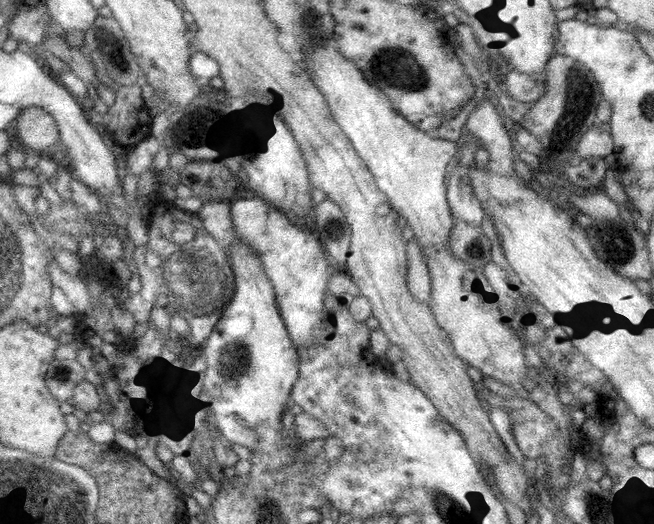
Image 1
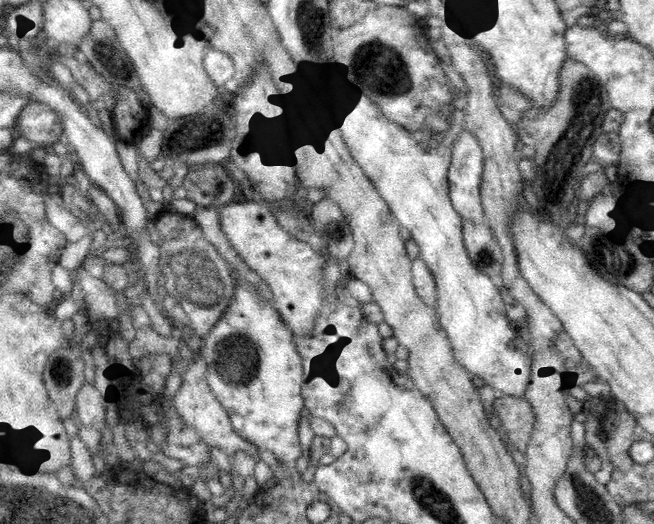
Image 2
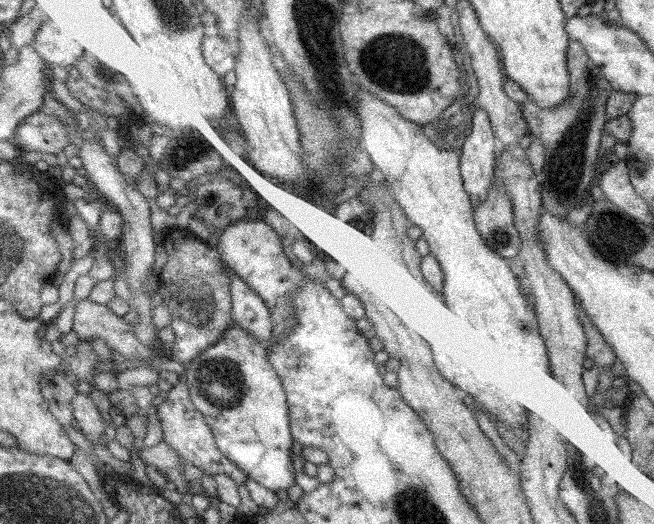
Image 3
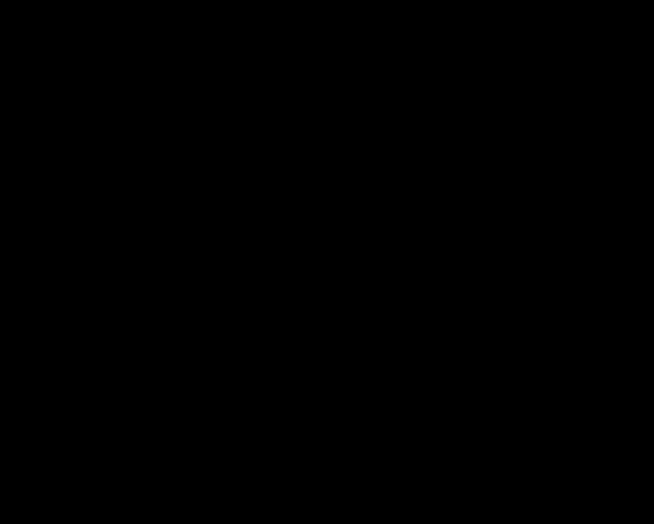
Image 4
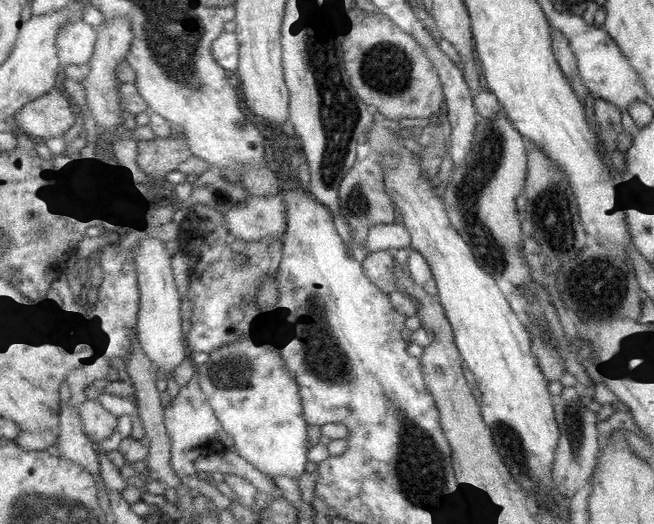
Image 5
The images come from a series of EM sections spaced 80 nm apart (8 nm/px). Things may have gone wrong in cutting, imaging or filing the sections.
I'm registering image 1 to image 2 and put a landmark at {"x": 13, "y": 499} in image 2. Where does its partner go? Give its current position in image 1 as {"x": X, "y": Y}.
{"x": 10, "y": 469}

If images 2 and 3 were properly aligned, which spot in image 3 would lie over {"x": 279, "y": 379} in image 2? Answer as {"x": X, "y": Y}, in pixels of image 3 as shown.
{"x": 262, "y": 399}

